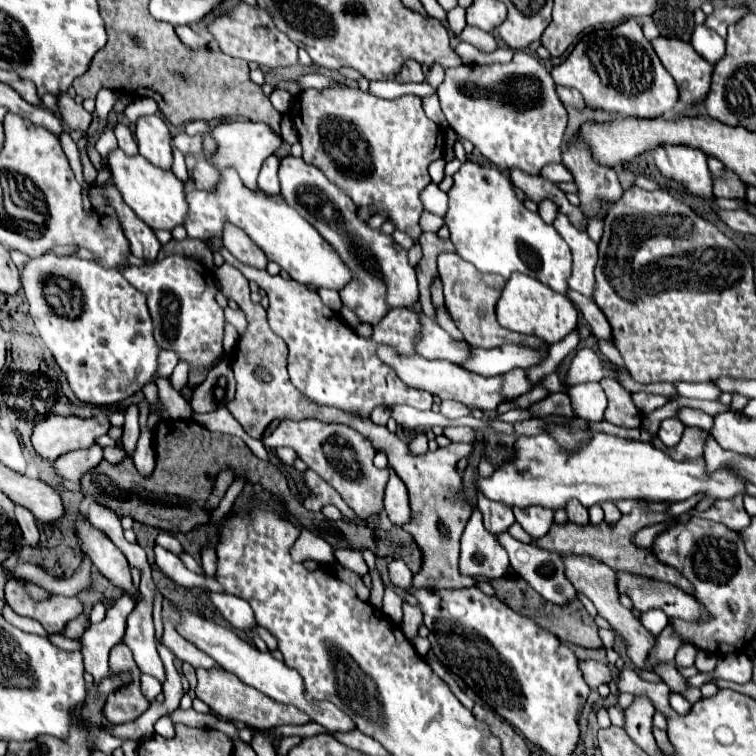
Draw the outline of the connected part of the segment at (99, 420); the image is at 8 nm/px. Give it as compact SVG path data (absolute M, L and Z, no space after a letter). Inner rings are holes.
M103 412L89 420L77 416L49 416L35 426L31 442L39 456L57 460L65 452L93 446L99 436L109 432L109 428L109 416Z

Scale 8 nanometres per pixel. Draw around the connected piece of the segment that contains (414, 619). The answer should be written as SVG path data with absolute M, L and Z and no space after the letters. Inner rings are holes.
M403 602L403 619L400 628L405 638L413 640L417 636L421 624L423 624L423 614L421 614L419 606L409 606L407 602Z

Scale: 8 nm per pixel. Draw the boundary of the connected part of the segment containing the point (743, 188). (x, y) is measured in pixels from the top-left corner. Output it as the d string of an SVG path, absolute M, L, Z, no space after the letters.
M727 170L723 176L713 176L713 196L715 198L739 198L745 200L749 184L745 184L735 172Z

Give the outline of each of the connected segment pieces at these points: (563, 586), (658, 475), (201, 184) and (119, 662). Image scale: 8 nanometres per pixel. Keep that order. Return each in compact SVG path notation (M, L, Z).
M507 532L495 534L495 538L497 538L497 542L507 550L509 560L511 560L511 568L513 568L523 580L527 580L529 586L531 586L535 592L539 592L547 602L557 604L557 606L567 606L567 604L571 604L571 602L577 598L577 590L573 588L573 584L571 584L569 578L565 576L565 566L563 566L563 560L561 560L559 554L541 550L541 548L537 548L535 544L523 544L523 542L511 538Z
M595 432L593 438L587 442L585 448L581 448L579 452L563 452L555 440L551 440L551 436L547 434L539 434L539 436L519 436L515 442L515 460L511 464L505 464L503 468L495 470L491 478L479 478L477 480L477 488L481 488L481 492L489 498L489 500L499 500L507 506L531 506L531 504L541 504L545 508L557 510L563 508L567 500L577 498L585 508L605 502L605 500L651 500L651 502L679 502L685 500L697 492L705 492L709 498L731 498L735 494L745 494L743 482L733 476L729 470L719 470L713 474L705 472L705 464L703 458L697 460L685 460L685 462L677 462L673 458L669 458L665 452L653 448L649 442L635 442L635 440L623 440L617 436L609 436L603 432Z
M203 158L197 160L193 168L193 184L197 190L211 190L215 188L215 180L219 180L219 172L207 164Z
M117 644L113 646L111 654L109 654L109 666L113 672L139 672L137 664L133 662L133 656L131 656L131 650L125 646L125 644Z

